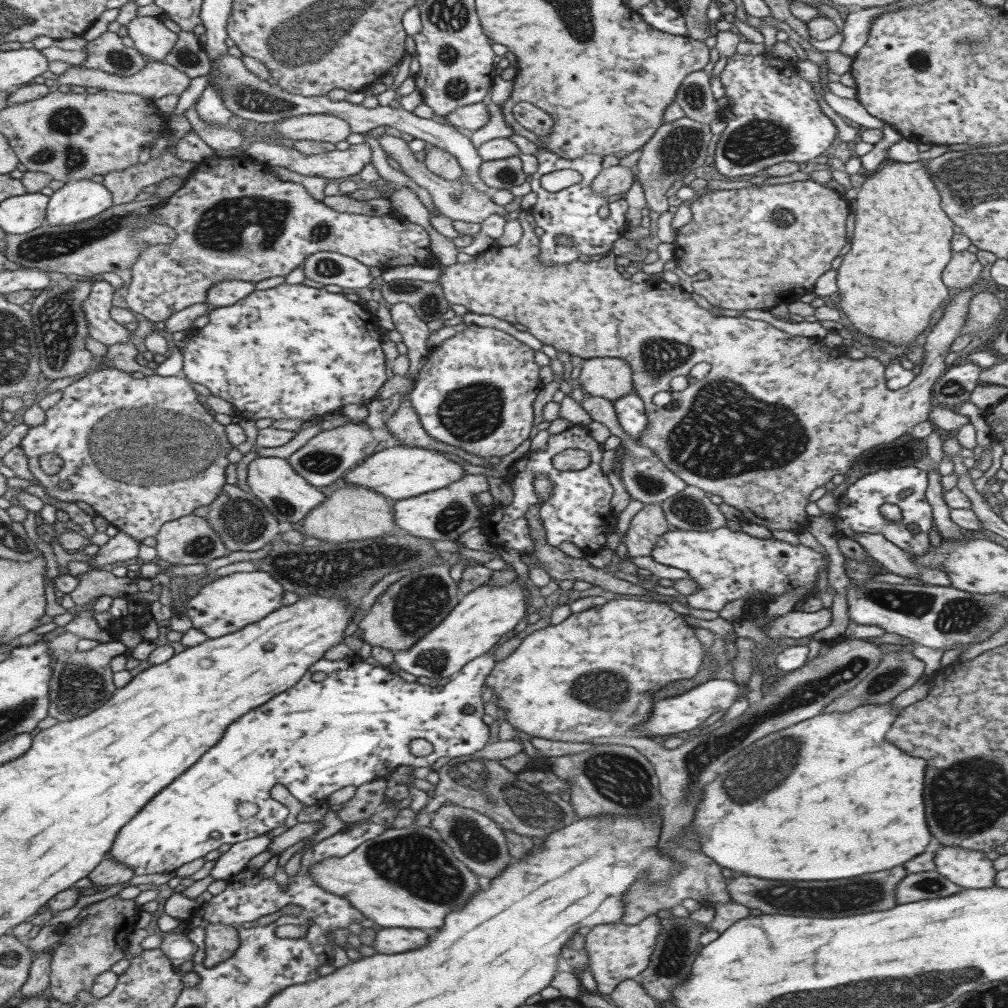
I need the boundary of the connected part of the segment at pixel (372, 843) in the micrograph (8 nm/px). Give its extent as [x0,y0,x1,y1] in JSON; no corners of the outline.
[309,826,483,928]

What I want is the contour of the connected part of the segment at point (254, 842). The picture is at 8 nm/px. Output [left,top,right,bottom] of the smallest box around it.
[210,834,272,880]

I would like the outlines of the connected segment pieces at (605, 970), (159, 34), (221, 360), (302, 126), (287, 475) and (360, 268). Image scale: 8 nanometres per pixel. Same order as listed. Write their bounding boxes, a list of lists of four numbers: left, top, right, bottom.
[[585,915,661,997],[127,16,179,61],[181,283,387,423],[274,114,352,145],[246,457,326,522],[303,252,374,290]]

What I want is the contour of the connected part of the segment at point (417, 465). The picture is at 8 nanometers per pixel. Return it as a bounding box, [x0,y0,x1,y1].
[343,443,465,501]

